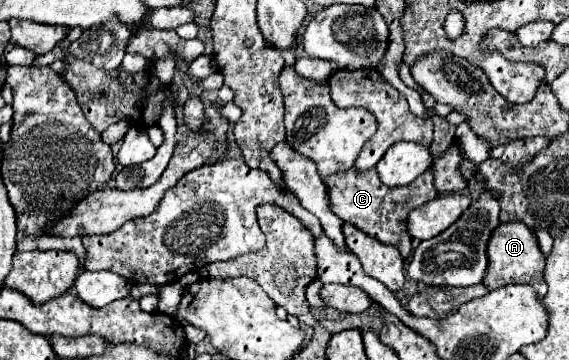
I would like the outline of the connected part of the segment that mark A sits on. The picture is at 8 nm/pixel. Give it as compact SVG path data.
M506 222L492 232L490 244L488 244L488 270L484 284L490 290L496 290L498 286L504 284L530 284L536 288L538 296L544 298L548 288L544 282L544 266L546 266L546 256L540 252L536 234L524 224L524 222Z

